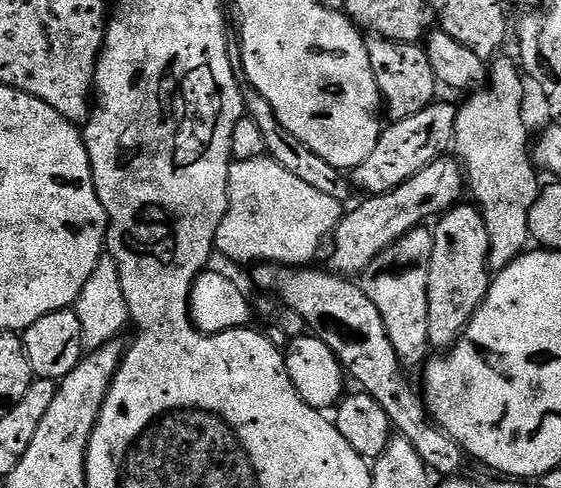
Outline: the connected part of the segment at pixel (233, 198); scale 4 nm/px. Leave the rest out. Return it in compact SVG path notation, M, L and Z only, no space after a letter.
M271 155L246 159L245 161L236 161L230 171L230 179L228 180L228 210L222 219L222 227L218 227L216 249L219 250L219 252L224 252L232 261L254 261L253 263L277 262L285 263L290 267L303 266L305 263L311 262L308 260L323 247L324 240L326 240L327 237L329 240L329 238L335 234L336 227L340 223L342 208L340 209L339 203L331 197L332 195L331 192L319 189L318 187L312 187L310 183L306 183L297 173L293 173L283 162L277 161L276 158Z

